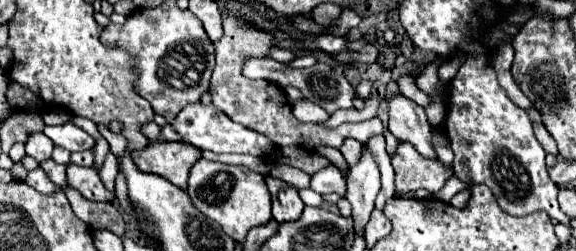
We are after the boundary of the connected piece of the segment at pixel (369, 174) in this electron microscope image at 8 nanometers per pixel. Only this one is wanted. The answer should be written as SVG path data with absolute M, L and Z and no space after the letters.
M363 148L363 156L357 166L351 168L347 176L347 200L353 206L353 222L355 222L355 232L365 234L365 224L369 220L371 210L375 208L375 196L381 188L379 182L379 168L375 164L375 158L371 156L369 148Z

